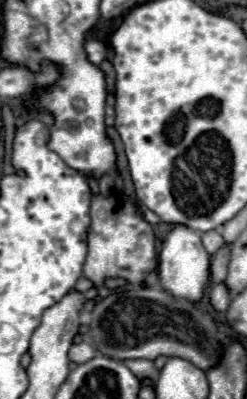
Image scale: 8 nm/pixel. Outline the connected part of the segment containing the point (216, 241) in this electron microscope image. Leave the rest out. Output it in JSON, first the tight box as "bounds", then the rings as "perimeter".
{"bounds":[202,230,224,254],"perimeter":[[[210,230],[210,232],[204,232],[202,234],[202,242],[204,242],[204,248],[208,250],[208,254],[216,254],[222,246],[224,246],[224,240],[222,240],[222,234],[218,230]]]}

